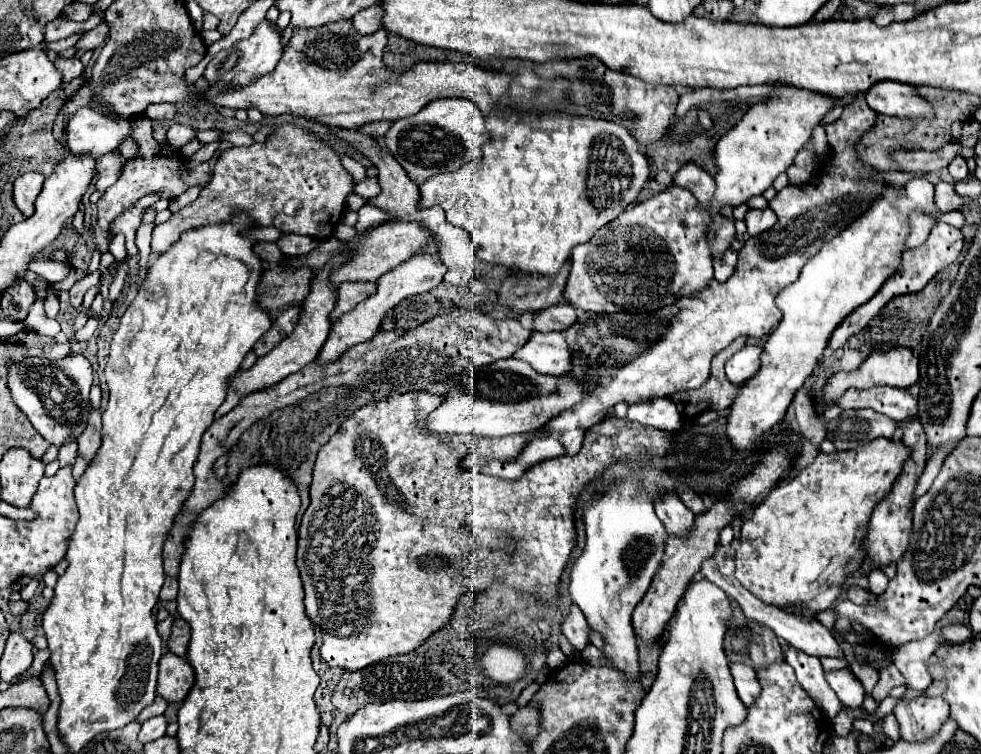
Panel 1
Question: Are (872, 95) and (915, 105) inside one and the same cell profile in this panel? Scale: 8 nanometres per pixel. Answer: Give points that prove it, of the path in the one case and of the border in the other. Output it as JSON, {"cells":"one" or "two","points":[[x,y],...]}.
{"cells":"one","points":[[880,89],[904,99]]}

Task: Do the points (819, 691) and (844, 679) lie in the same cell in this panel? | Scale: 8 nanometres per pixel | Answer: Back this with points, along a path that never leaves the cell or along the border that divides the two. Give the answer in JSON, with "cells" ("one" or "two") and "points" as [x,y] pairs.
{"cells":"two","points":[[825,673],[824,675],[827,684],[833,689],[833,692],[837,694],[839,700],[843,703],[844,707]]}

